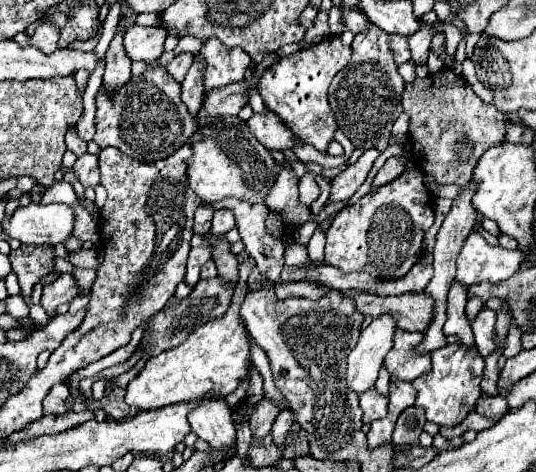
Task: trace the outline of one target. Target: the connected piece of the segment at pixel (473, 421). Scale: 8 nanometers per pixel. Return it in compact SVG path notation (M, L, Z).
M472 411L472 413L470 413L470 415L460 423L460 425L456 425L456 427L452 427L452 429L442 427L442 429L440 429L440 435L444 435L446 439L452 439L452 437L462 435L462 433L464 433L464 431L468 431L468 429L484 431L484 429L492 427L496 421L498 421L498 419L490 419L490 417L484 417L484 415L478 415L476 411Z

